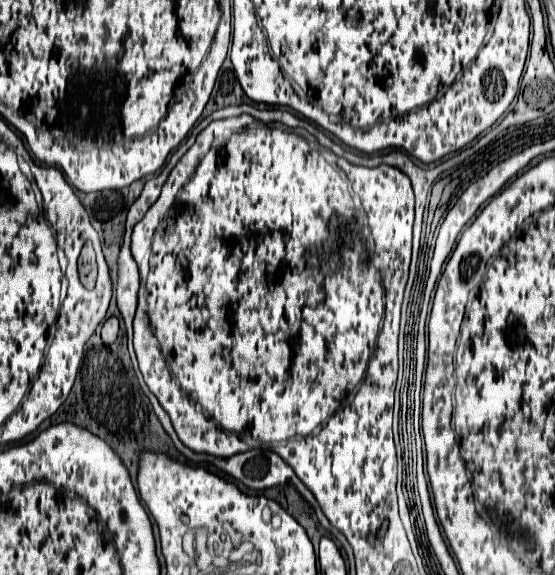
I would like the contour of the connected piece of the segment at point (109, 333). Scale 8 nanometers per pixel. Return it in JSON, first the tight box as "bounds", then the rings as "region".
{"bounds":[102,318,118,344],"region":[[[108,318],[102,326],[102,340],[104,344],[112,344],[116,340],[116,334],[118,334],[118,318]]]}

